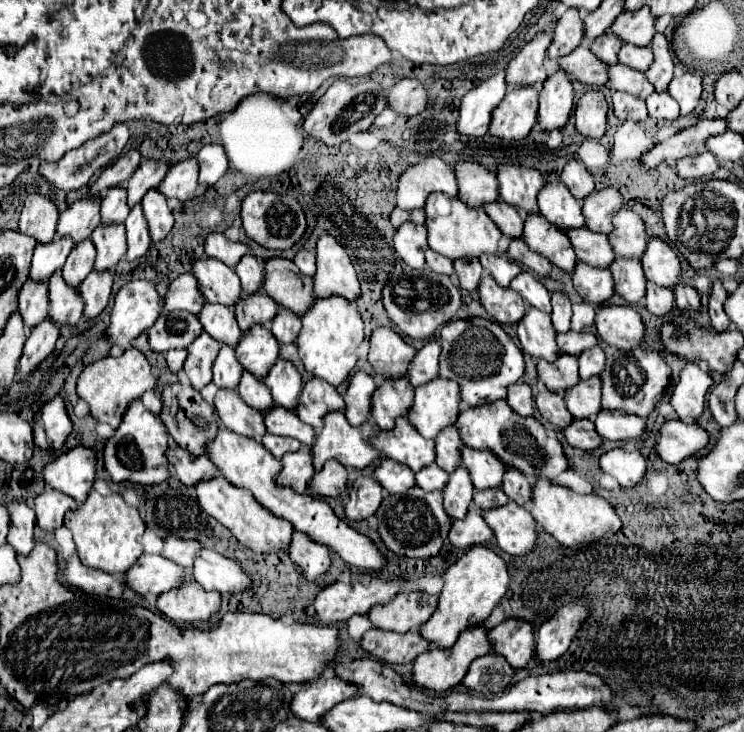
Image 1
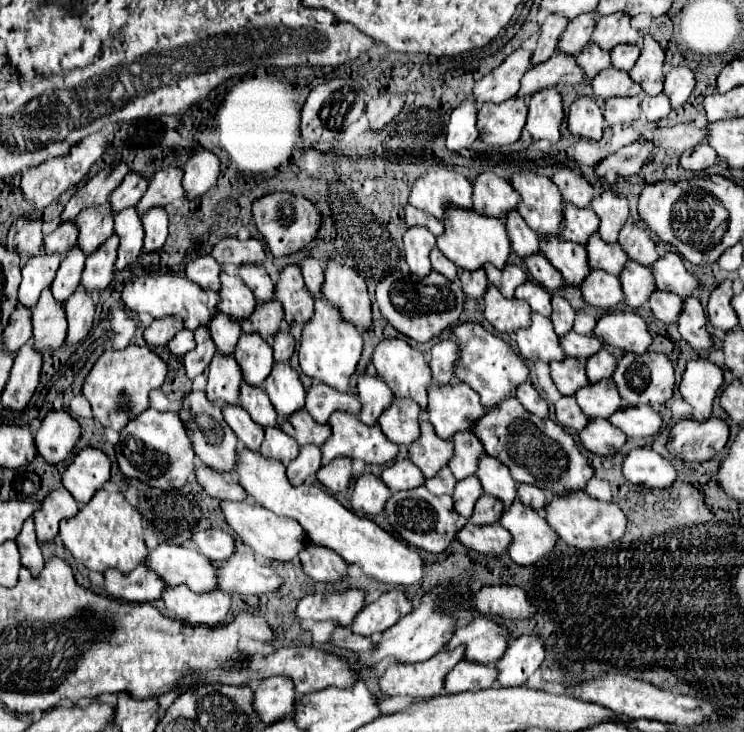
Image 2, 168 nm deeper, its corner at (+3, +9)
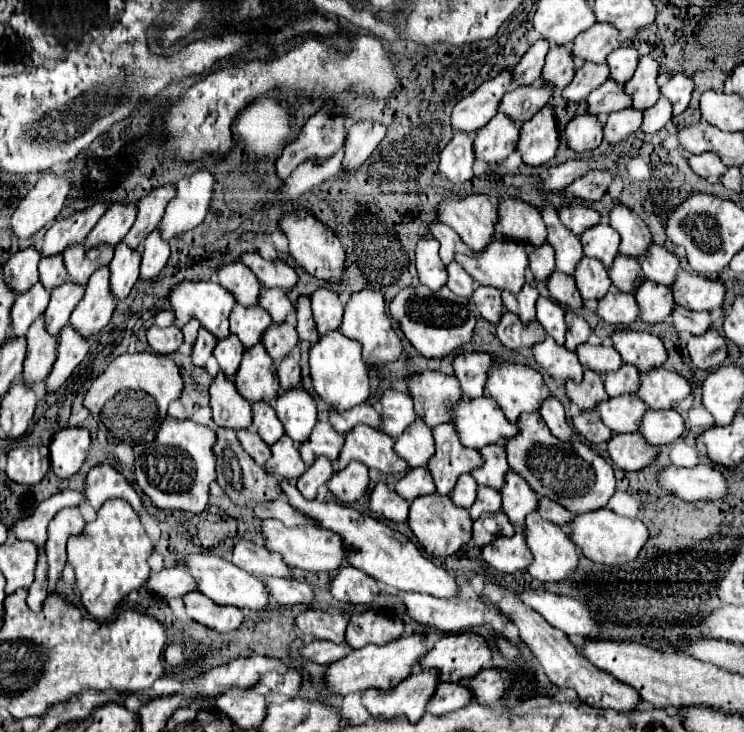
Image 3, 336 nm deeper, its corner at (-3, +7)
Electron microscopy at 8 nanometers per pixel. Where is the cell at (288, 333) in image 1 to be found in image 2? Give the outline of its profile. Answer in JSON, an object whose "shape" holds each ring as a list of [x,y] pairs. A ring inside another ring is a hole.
{"shape":[[[280,329],[280,333],[276,333],[274,343],[272,343],[272,347],[274,347],[274,361],[288,363],[290,355],[294,353],[294,345],[296,345],[296,341],[290,335],[290,331],[288,329]]]}

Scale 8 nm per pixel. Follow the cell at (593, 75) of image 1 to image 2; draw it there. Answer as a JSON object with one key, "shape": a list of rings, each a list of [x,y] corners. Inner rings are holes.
{"shape":[[[558,53],[548,61],[530,67],[522,77],[518,95],[532,95],[544,87],[558,83],[584,83],[584,69],[576,65],[576,57],[564,57],[564,53]]]}

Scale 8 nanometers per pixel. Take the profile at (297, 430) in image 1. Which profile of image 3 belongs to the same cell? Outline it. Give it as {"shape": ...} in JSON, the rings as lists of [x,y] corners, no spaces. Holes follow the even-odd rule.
{"shape":[[[318,421],[310,439],[306,443],[302,443],[300,447],[300,455],[302,455],[302,461],[306,465],[312,465],[316,457],[328,457],[330,461],[336,461],[338,455],[340,455],[340,449],[342,449],[342,443],[344,443],[344,435],[338,435],[330,423],[322,423]]]}

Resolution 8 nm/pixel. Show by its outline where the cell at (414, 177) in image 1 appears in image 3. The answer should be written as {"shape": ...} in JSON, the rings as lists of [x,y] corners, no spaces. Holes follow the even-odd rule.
{"shape":[[[466,195],[462,199],[450,197],[448,201],[444,201],[438,207],[438,217],[440,217],[442,223],[446,223],[448,227],[452,227],[460,235],[460,239],[474,253],[482,253],[486,249],[486,245],[490,245],[490,241],[494,239],[494,227],[498,223],[498,211],[490,203],[490,199],[484,197],[484,195]]]}

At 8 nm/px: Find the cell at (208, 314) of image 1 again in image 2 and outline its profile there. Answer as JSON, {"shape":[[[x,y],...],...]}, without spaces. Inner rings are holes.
{"shape":[[[216,313],[208,327],[210,327],[212,339],[216,343],[216,349],[224,355],[230,355],[240,337],[240,323],[232,321],[230,317],[224,317],[224,313]]]}

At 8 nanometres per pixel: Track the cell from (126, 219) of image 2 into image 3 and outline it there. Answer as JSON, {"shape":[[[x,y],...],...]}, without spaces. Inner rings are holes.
{"shape":[[[124,243],[116,245],[114,259],[110,263],[110,291],[114,299],[128,297],[132,285],[138,281],[140,253],[132,251]]]}

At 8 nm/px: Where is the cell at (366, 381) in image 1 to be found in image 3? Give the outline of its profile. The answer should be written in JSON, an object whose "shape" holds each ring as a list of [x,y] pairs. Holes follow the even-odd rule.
{"shape":[[[386,391],[380,399],[384,413],[382,413],[382,431],[388,433],[390,437],[398,437],[402,435],[402,431],[406,431],[406,427],[410,423],[414,423],[416,411],[414,411],[414,401],[410,401],[408,393],[400,393],[400,391]]]}

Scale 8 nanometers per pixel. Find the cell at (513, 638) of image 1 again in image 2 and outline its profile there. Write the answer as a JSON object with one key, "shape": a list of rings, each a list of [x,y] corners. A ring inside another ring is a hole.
{"shape":[[[476,617],[466,627],[458,627],[446,647],[454,649],[462,643],[466,647],[468,661],[496,663],[504,655],[504,649],[508,649],[510,639],[512,633],[508,627],[486,617]]]}

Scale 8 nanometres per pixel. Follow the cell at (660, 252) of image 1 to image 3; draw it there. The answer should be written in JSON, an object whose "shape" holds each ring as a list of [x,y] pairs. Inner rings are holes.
{"shape":[[[686,271],[678,273],[672,291],[676,303],[692,311],[722,309],[726,295],[726,287],[722,281],[712,281],[702,275],[692,275]]]}

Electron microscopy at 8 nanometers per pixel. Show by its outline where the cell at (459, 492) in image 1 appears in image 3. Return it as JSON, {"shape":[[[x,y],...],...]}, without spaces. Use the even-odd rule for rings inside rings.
{"shape":[[[478,487],[478,499],[470,507],[470,517],[478,519],[484,513],[498,513],[502,511],[502,495],[492,491],[490,487]]]}

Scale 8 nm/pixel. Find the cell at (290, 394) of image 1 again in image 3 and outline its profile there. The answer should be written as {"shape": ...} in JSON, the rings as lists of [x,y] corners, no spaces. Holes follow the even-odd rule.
{"shape":[[[302,387],[282,393],[274,409],[284,425],[284,433],[296,445],[304,443],[310,437],[312,427],[316,425],[316,403]]]}

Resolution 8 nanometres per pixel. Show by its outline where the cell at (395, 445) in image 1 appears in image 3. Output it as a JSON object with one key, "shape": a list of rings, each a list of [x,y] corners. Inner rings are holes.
{"shape":[[[442,423],[434,427],[432,433],[436,441],[436,455],[428,461],[428,469],[434,477],[436,493],[450,495],[450,491],[454,491],[458,475],[478,469],[484,459],[478,451],[468,449],[460,443],[458,431],[454,431],[452,423]]]}

